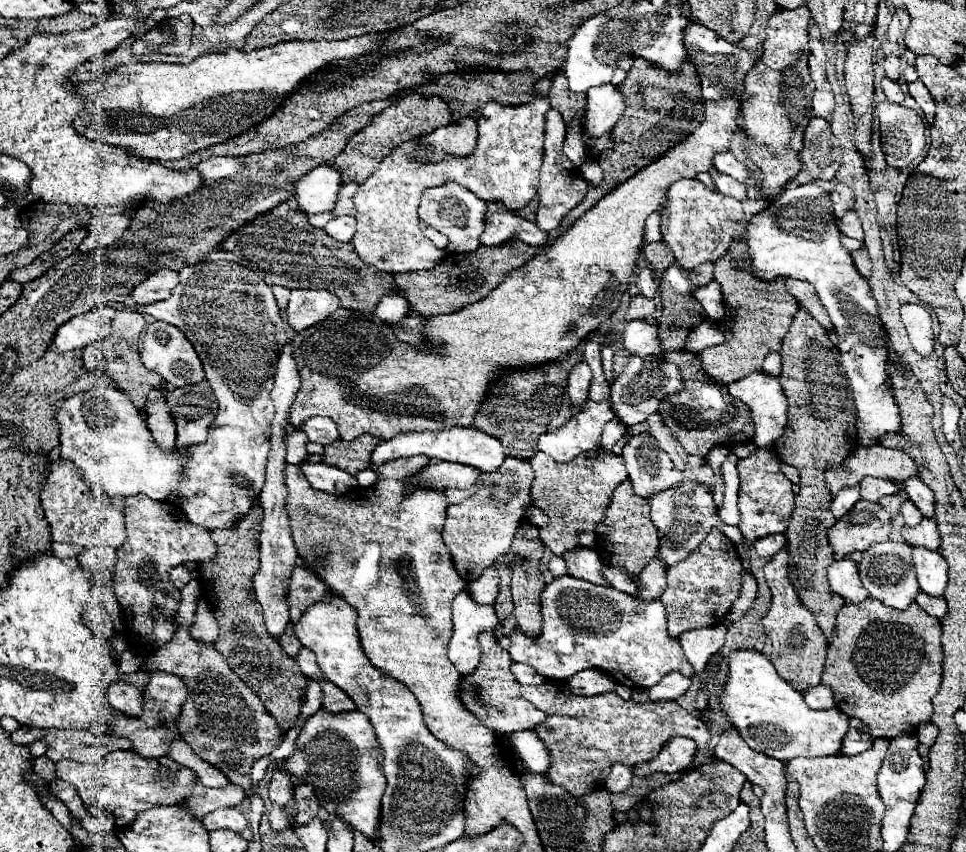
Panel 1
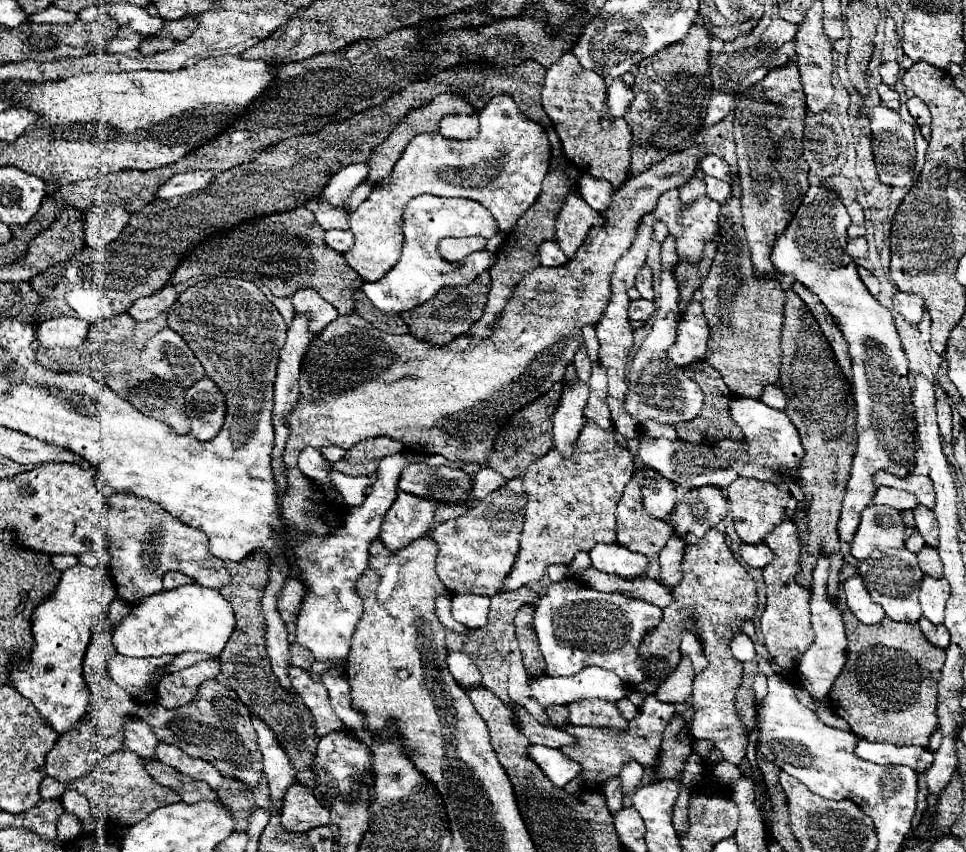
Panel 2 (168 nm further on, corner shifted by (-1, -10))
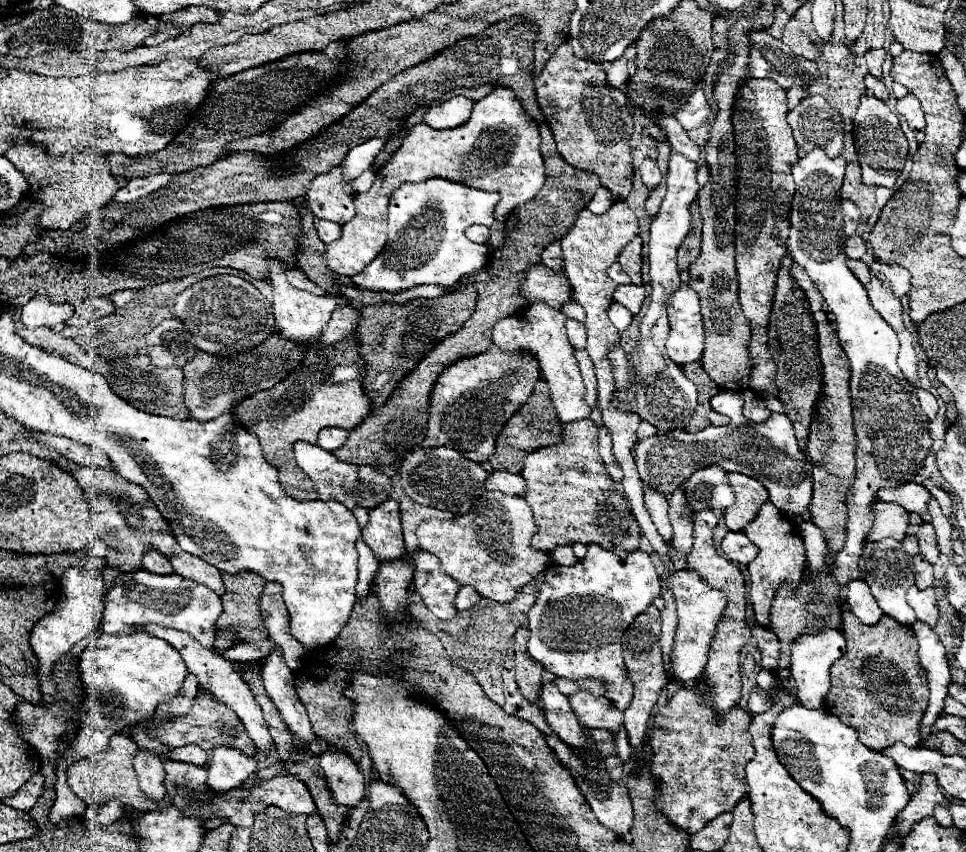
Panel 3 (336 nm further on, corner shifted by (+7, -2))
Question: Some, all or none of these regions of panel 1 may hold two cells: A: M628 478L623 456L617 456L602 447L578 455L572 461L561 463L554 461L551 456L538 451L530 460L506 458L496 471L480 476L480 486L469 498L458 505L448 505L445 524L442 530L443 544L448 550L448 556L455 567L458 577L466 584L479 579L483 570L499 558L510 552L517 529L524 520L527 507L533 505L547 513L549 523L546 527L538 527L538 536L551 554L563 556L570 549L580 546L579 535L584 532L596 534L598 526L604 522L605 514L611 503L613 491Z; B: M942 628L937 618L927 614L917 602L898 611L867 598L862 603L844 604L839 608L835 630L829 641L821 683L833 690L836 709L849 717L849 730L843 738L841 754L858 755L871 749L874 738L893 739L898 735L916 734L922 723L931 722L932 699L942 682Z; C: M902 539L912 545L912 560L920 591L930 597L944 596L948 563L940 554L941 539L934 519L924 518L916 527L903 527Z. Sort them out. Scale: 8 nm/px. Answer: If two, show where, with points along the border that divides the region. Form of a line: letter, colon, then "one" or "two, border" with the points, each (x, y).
A: two, border (529, 460), (528, 462), (533, 471), (532, 483), (529, 489), (531, 504)
B: two, border (850, 718), (860, 719), (874, 737)
C: two, border (912, 546), (923, 546), (939, 552)

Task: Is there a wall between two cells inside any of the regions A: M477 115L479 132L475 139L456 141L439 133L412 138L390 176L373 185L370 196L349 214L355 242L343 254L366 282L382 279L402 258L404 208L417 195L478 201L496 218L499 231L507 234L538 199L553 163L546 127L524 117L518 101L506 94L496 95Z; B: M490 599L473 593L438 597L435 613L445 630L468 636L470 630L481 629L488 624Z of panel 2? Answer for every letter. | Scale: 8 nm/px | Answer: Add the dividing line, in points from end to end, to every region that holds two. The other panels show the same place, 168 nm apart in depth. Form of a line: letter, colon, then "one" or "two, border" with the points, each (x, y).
A: one
B: two, border (451, 596), (450, 613), (469, 630)

